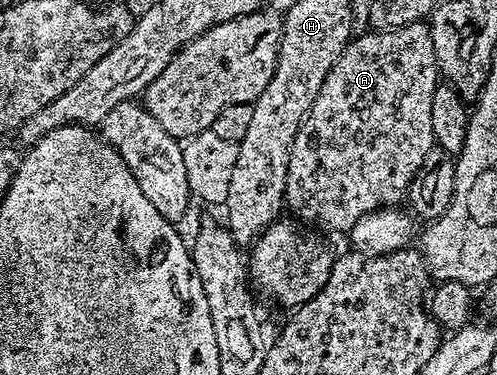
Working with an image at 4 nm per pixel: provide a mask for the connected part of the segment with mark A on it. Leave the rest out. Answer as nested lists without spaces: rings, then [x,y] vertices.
[[[424,20],[412,21],[411,24],[398,29],[368,32],[362,37],[360,35],[354,36],[339,55],[337,62],[331,67],[315,103],[309,108],[309,114],[302,121],[293,137],[293,146],[289,152],[289,166],[285,172],[284,204],[286,206],[297,205],[297,209],[301,209],[301,213],[305,213],[305,223],[310,226],[322,225],[323,228],[334,229],[341,235],[348,234],[349,230],[355,227],[355,223],[368,216],[369,213],[389,211],[397,207],[400,201],[404,202],[408,198],[409,188],[415,175],[428,162],[429,154],[435,149],[433,124],[431,123],[431,103],[439,84],[439,70],[428,24]]]

